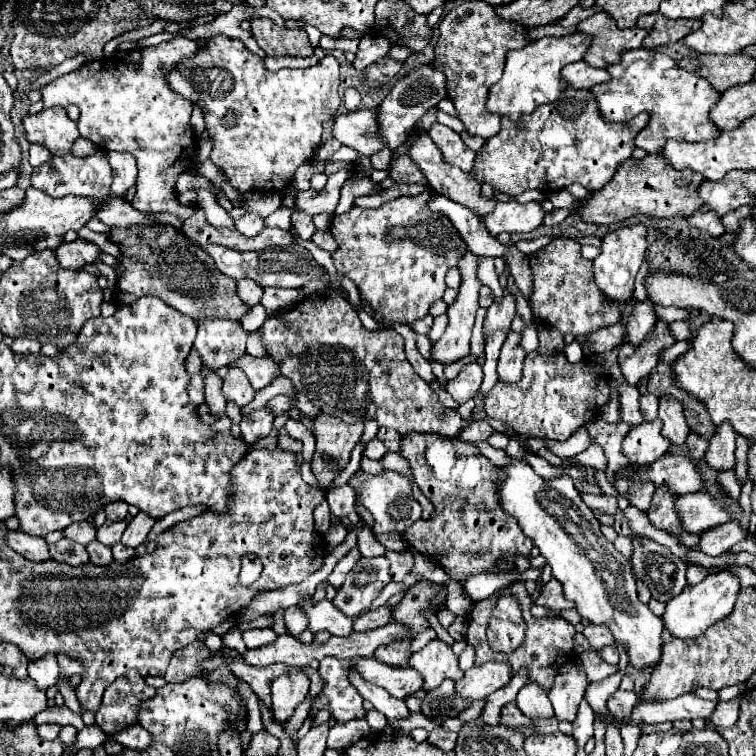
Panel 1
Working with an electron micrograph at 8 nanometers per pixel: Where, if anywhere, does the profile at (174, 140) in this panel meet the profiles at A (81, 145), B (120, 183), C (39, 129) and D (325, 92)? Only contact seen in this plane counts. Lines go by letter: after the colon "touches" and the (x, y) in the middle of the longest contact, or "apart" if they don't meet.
A: touches (90, 140)
B: touches (133, 157)
C: touches (55, 106)
D: touches (173, 69)

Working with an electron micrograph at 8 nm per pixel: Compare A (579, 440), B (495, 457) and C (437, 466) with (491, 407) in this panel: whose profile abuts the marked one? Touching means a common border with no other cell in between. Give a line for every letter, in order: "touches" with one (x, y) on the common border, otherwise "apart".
A: touches (567, 438)
B: apart
C: apart

